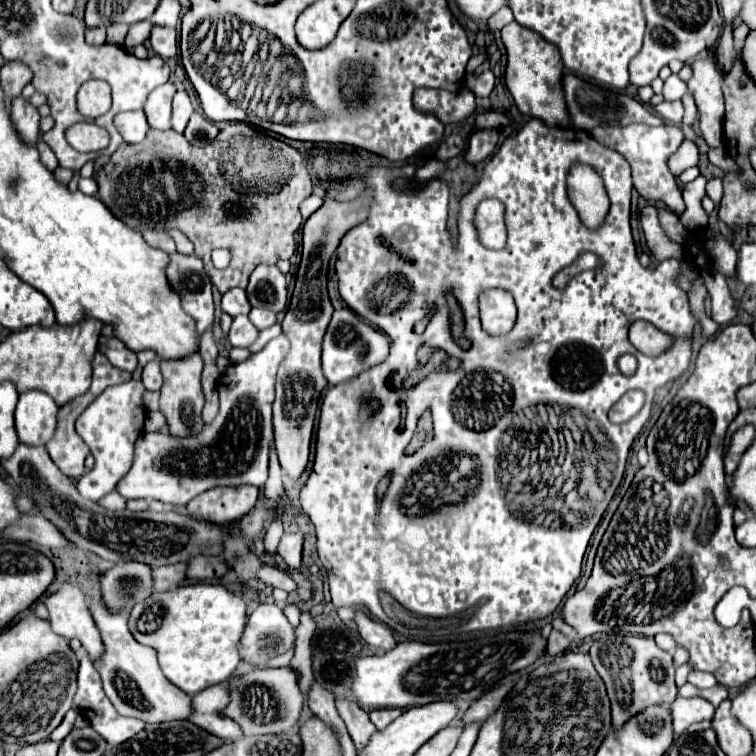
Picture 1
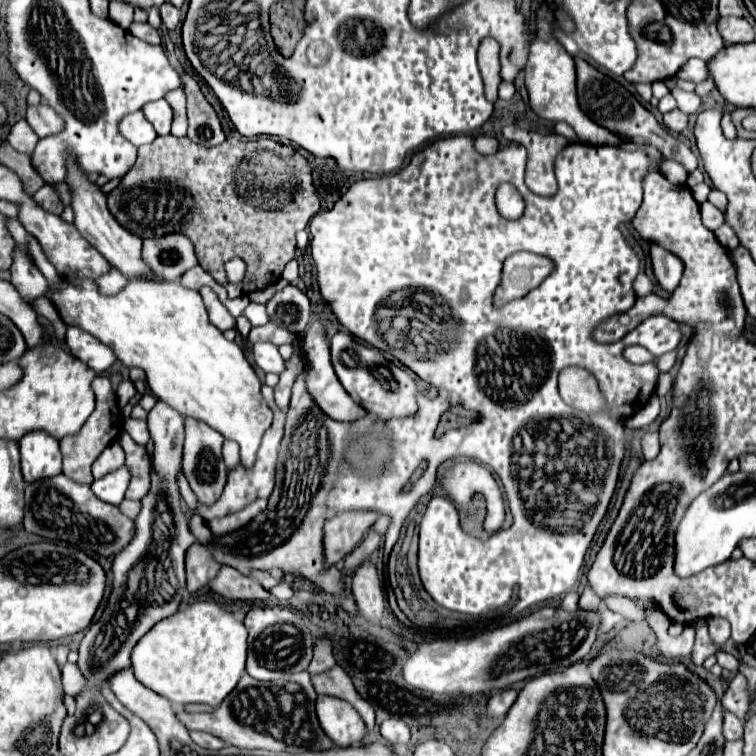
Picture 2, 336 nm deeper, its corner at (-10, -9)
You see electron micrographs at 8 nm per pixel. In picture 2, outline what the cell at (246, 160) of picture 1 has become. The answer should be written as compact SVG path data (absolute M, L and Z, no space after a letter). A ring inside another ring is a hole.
M172 134L168 136L158 136L152 144L146 144L146 146L140 146L138 148L138 160L136 164L132 166L132 170L120 180L120 184L108 194L108 210L110 214L118 220L120 226L124 226L130 234L136 234L138 238L160 238L160 236L166 236L166 234L184 234L192 240L194 248L196 248L196 256L198 256L198 264L218 282L222 284L230 296L238 296L240 294L250 294L254 290L260 290L276 280L280 280L282 276L282 270L284 266L294 260L296 256L296 232L298 230L304 230L310 222L310 218L314 214L318 214L320 210L320 200L318 200L318 194L316 194L316 188L312 184L312 170L306 162L306 158L302 158L292 146L286 146L286 144L280 144L272 138L256 138L256 140L244 140L244 138L236 138L236 136L230 136L226 138L224 144L216 146L216 148L202 148L198 144L194 144L190 138L176 138ZM232 252L240 258L244 258L246 262L246 276L240 284L230 284L228 278L226 278L226 262L232 258Z

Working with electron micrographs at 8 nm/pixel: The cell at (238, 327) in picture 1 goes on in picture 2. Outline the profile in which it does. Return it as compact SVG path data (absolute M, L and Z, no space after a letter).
M256 342L252 346L254 350L254 360L256 364L264 370L264 372L274 372L274 374L280 374L284 370L284 360L278 352L276 346L272 346L270 342Z

